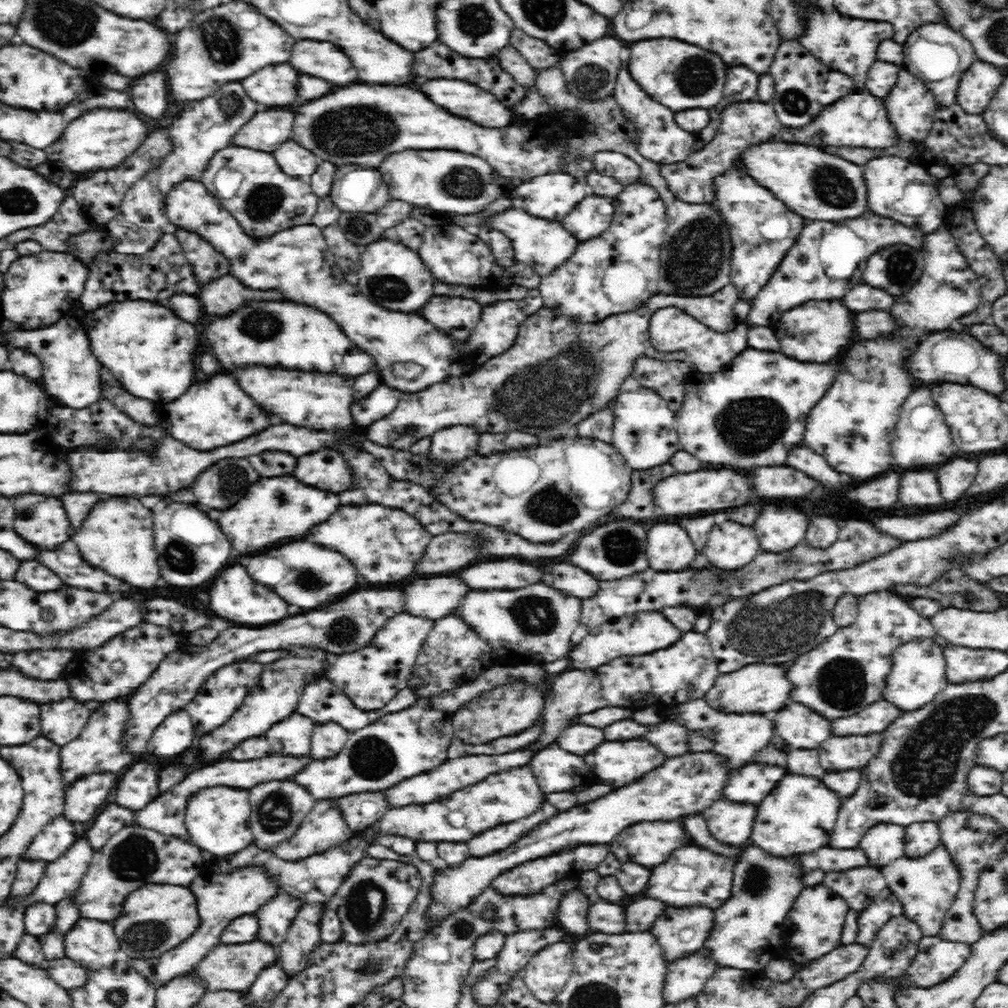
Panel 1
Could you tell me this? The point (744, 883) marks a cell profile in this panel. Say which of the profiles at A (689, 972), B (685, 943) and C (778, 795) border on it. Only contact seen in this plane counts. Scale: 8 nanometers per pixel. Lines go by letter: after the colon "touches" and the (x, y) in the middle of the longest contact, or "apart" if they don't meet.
A: touches (711, 956)
B: touches (711, 928)
C: touches (771, 853)

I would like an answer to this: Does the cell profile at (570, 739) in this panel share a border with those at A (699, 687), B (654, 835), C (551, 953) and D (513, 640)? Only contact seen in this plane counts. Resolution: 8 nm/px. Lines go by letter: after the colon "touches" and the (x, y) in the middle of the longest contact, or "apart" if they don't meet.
A: touches (565, 729)
B: apart
C: apart
D: apart

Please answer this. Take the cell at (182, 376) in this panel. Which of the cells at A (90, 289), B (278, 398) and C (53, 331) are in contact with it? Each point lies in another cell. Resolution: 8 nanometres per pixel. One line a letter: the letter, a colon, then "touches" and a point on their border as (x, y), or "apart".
A: touches (124, 301)
B: apart
C: touches (93, 352)

